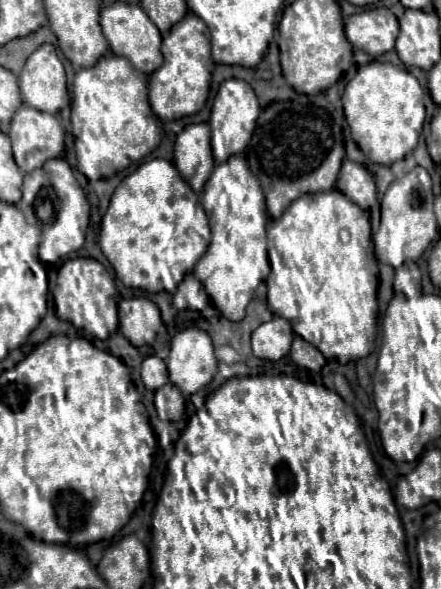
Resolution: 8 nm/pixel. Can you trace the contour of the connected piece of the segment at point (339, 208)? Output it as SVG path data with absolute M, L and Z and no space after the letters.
M329 190L329 192L317 192L317 194L305 194L301 198L297 198L279 220L273 220L269 224L267 230L267 248L269 248L269 264L271 264L271 274L267 276L265 284L267 284L267 302L269 308L273 312L277 312L279 316L287 318L295 330L295 334L299 334L301 338L305 338L307 342L311 342L313 346L317 346L319 351L326 358L327 361L337 361L341 364L347 364L352 360L359 360L365 358L375 344L375 332L377 332L377 268L373 264L373 256L369 252L373 252L373 240L369 236L371 232L371 224L369 224L369 216L363 216L363 210L349 202L349 198L345 198L339 190Z

